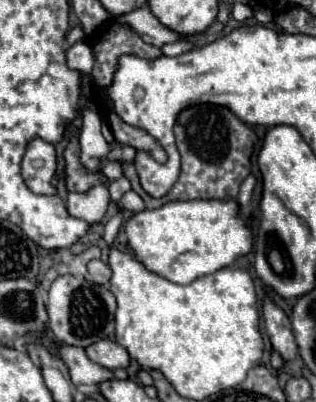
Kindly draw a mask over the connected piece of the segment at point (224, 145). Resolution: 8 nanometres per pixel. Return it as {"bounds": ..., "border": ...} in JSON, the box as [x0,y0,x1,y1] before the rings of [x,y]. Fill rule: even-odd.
{"bounds":[124,105,252,209],"border":[[[200,105],[188,107],[180,113],[174,125],[176,145],[182,157],[182,171],[166,197],[154,199],[150,197],[142,185],[140,177],[132,163],[124,163],[124,175],[130,179],[132,189],[144,199],[148,209],[156,209],[168,201],[192,201],[192,199],[236,199],[240,183],[250,175],[250,155],[252,155],[252,131],[246,123],[242,123],[230,109],[218,105]]]}

